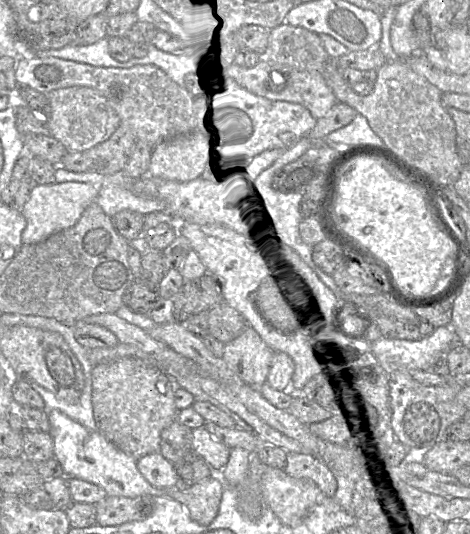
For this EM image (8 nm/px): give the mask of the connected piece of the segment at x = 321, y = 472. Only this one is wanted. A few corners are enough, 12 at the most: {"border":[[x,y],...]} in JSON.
{"border":[[287,453],[284,472],[309,479],[327,497],[337,482],[319,458]]}

